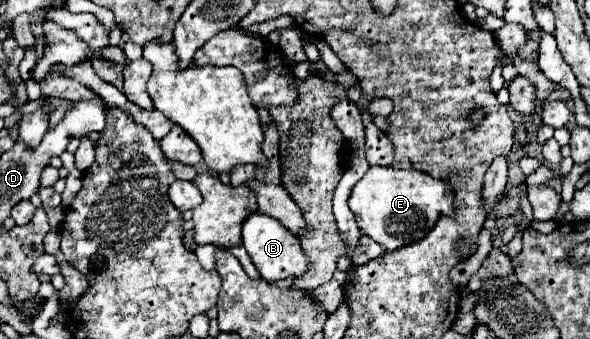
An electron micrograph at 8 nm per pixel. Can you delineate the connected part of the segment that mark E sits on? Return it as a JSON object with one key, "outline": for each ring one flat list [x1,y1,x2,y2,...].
{"outline":[[370,166,348,198,348,206,362,234,370,236,386,250,396,250,426,236,438,216,454,214,452,202,454,192,444,180,436,180,420,170,398,170,392,166]]}

